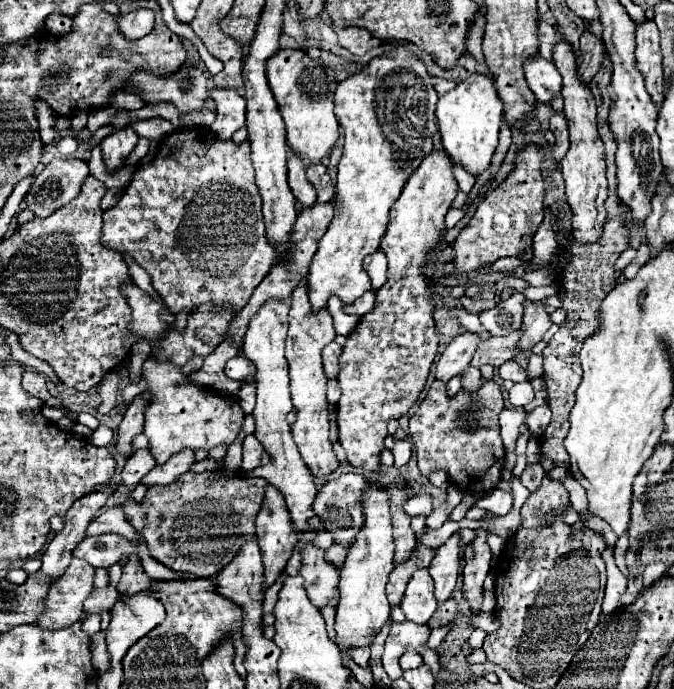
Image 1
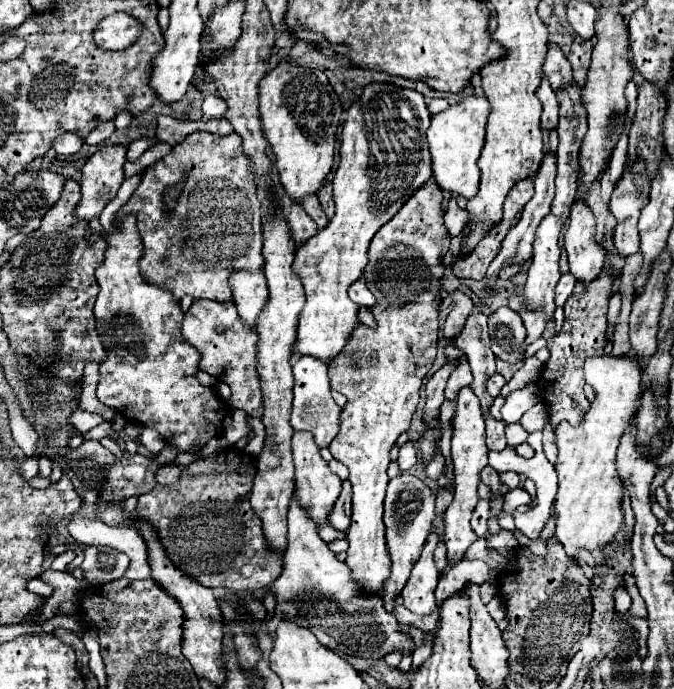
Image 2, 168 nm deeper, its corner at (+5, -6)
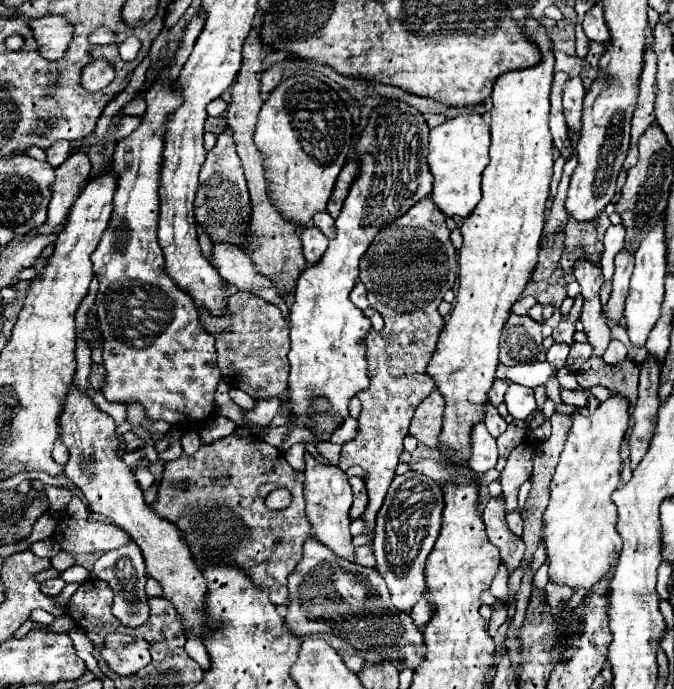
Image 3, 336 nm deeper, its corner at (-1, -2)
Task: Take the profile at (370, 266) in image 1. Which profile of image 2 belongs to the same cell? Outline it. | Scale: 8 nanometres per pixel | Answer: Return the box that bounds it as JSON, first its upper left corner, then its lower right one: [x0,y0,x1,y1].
[349,277,375,307]

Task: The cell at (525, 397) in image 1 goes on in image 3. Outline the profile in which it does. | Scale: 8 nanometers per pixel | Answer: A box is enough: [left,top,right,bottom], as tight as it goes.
[505,383,537,421]

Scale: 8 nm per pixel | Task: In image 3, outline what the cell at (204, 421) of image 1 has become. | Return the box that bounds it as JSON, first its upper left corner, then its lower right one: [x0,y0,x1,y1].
[91,83,221,425]

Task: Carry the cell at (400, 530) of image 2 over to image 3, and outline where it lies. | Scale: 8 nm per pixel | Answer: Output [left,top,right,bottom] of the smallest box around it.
[373,471,443,613]

